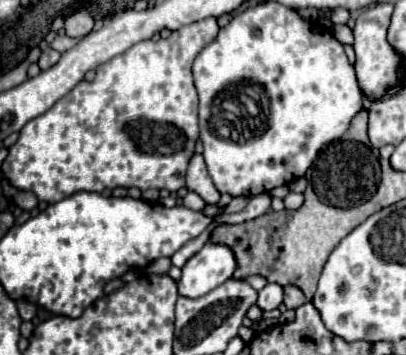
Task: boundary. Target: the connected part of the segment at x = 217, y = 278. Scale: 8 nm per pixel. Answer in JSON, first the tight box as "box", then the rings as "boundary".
{"box":[178,244,236,298],"boundary":[[[204,244],[204,248],[184,264],[178,292],[186,298],[200,298],[232,278],[234,268],[236,260],[228,246]]]}

